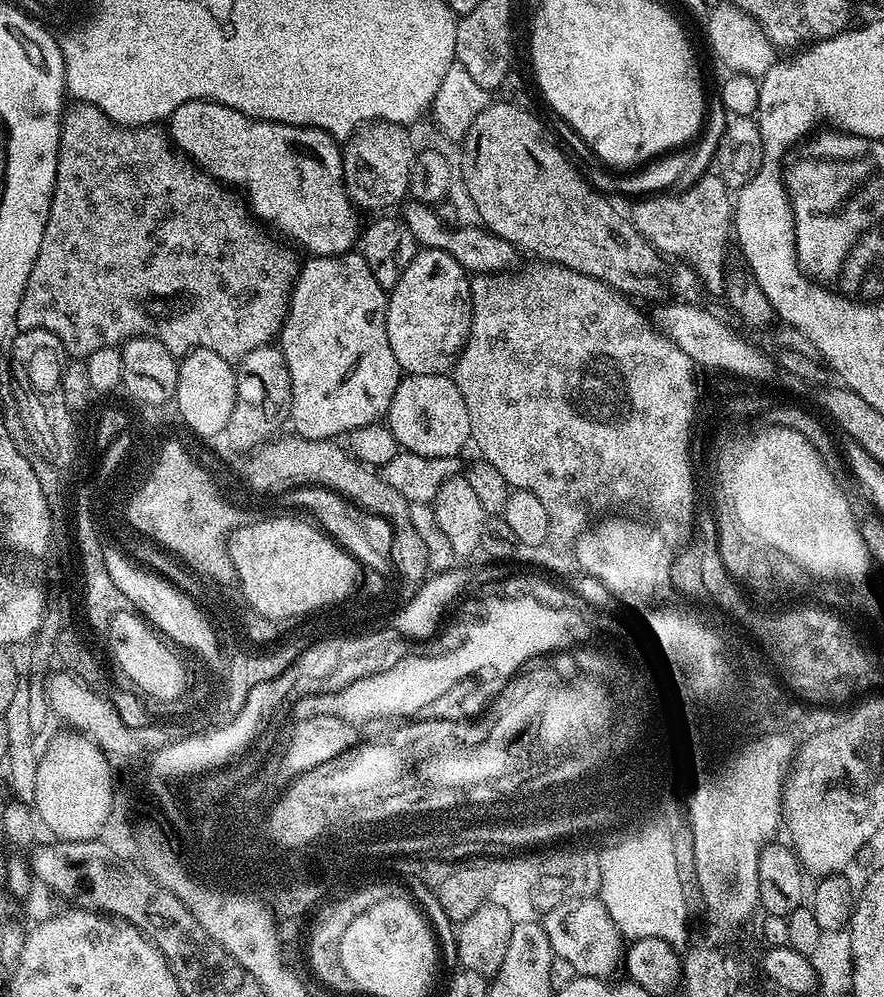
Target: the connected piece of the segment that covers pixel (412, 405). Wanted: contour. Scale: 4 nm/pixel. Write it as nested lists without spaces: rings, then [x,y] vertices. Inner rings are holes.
[[[405,375],[396,387],[394,398],[386,413],[386,423],[401,449],[415,456],[459,457],[464,443],[469,443],[472,427],[466,402],[451,375]]]

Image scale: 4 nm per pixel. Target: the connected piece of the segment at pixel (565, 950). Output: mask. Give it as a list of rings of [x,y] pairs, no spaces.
[[[585,896],[559,904],[550,910],[542,920],[546,934],[550,938],[550,946],[555,955],[566,958],[570,966],[580,976],[608,978],[608,975],[622,964],[626,952],[626,944],[622,939],[614,918],[606,910],[606,906],[596,896]]]

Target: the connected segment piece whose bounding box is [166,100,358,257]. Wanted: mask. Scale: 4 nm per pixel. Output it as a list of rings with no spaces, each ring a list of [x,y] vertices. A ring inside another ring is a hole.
[[[213,100],[182,102],[182,106],[178,106],[178,110],[174,110],[168,117],[166,131],[173,145],[197,168],[204,169],[215,180],[229,186],[239,186],[251,211],[261,221],[269,225],[277,224],[289,236],[289,241],[297,240],[302,247],[312,251],[309,253],[313,257],[340,256],[344,252],[353,251],[358,240],[357,209],[345,185],[342,148],[337,137],[323,132],[321,128],[303,128],[293,124],[276,124],[273,120],[256,120],[253,116],[247,116]]]

